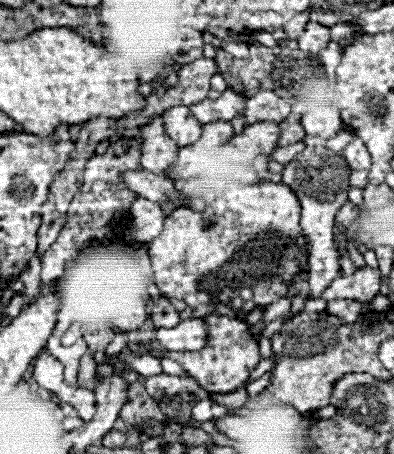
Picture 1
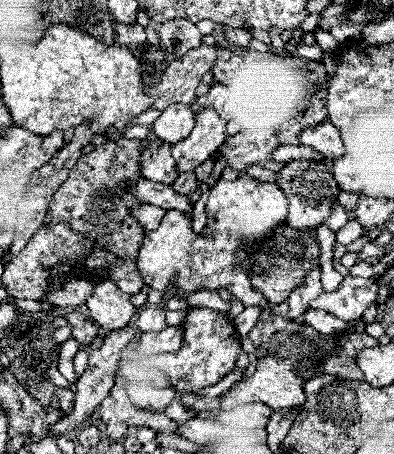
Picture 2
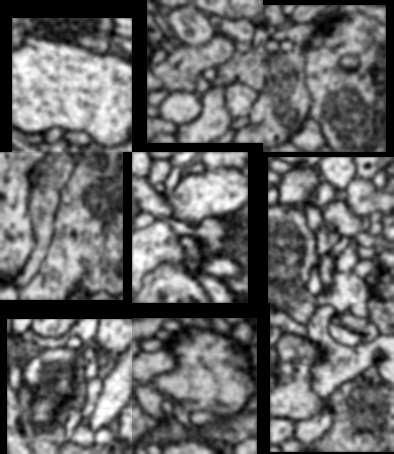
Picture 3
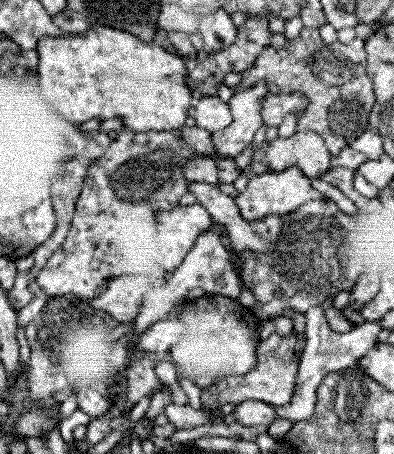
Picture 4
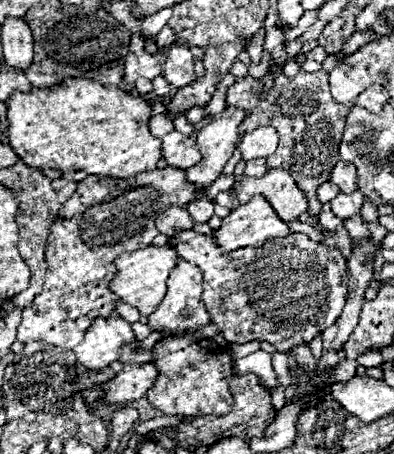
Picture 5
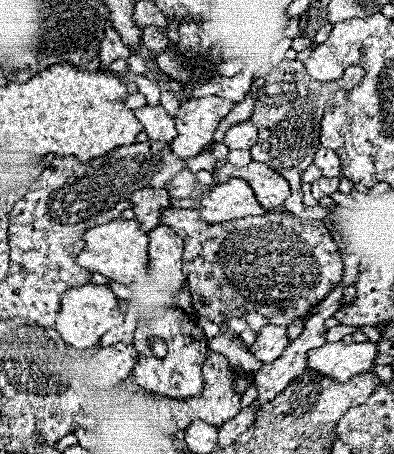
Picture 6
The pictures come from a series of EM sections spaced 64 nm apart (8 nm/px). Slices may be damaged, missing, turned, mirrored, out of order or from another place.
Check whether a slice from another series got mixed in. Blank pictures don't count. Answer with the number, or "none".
none

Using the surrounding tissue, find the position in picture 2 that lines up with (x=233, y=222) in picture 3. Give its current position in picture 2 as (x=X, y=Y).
(x=262, y=232)

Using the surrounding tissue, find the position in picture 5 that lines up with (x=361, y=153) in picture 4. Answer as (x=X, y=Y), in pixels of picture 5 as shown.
(x=330, y=185)

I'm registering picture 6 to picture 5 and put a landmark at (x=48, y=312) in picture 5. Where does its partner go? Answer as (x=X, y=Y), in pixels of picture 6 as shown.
(x=17, y=292)

